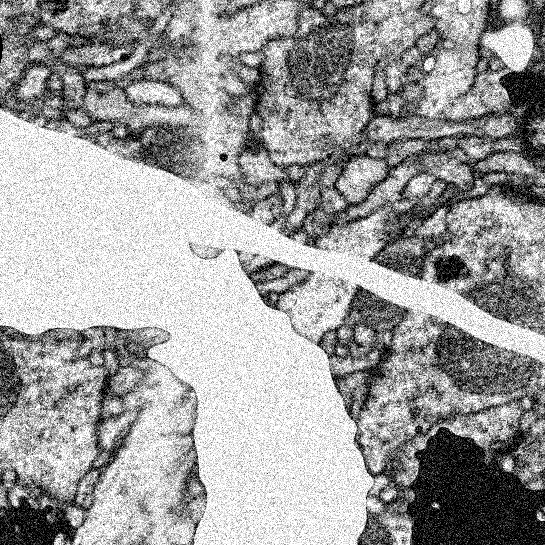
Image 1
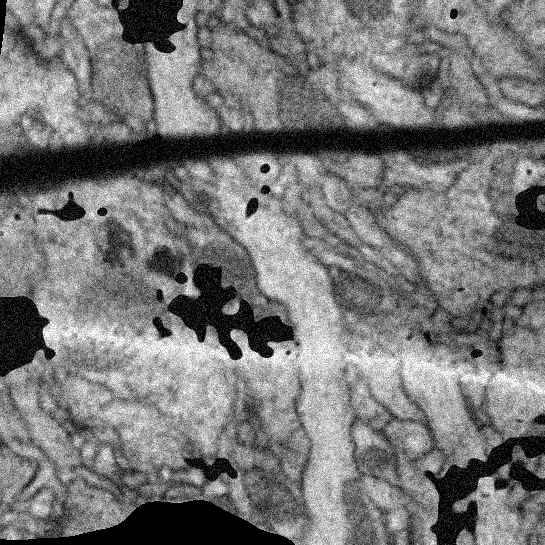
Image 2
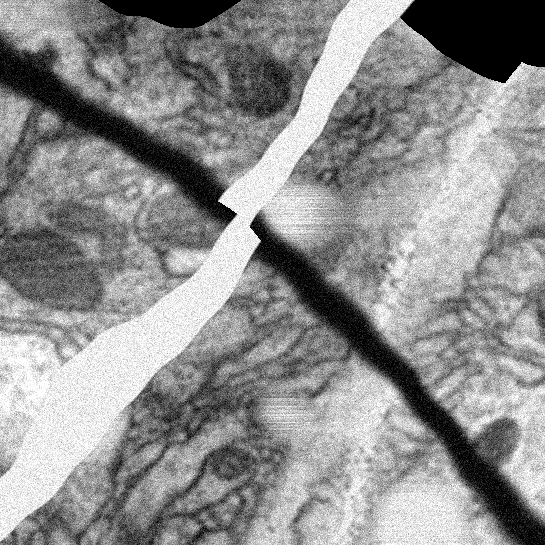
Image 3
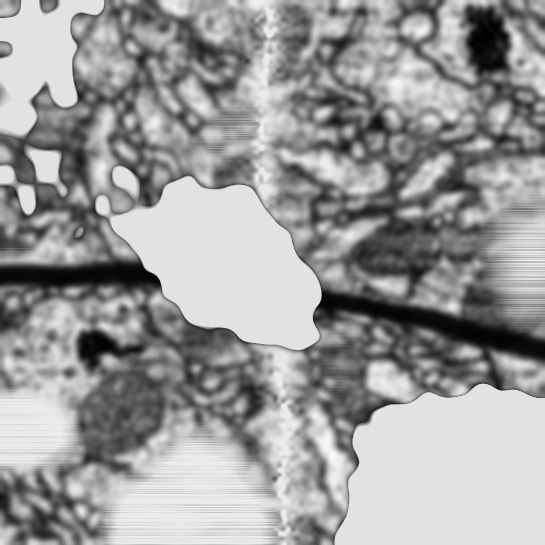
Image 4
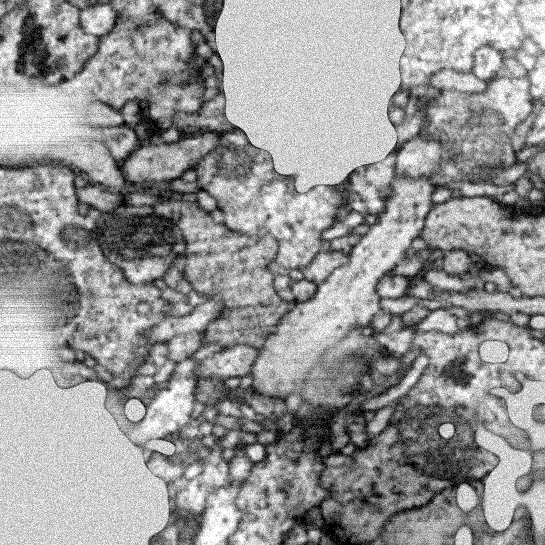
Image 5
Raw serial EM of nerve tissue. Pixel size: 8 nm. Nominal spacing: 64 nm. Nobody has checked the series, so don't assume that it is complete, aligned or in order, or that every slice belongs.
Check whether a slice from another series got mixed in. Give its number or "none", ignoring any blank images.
none

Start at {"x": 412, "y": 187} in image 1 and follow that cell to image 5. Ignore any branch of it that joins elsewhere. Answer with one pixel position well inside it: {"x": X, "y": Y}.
{"x": 395, "y": 286}

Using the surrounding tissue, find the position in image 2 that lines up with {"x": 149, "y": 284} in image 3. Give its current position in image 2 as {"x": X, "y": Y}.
{"x": 459, "y": 207}

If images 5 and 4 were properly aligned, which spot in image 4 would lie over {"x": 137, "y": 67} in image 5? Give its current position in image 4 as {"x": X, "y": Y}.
{"x": 384, "y": 76}

